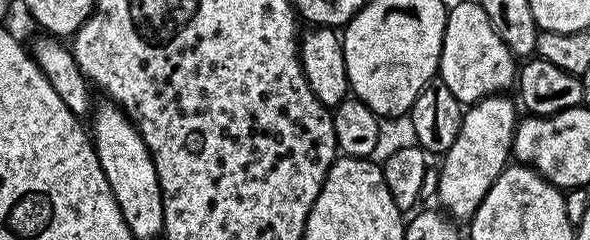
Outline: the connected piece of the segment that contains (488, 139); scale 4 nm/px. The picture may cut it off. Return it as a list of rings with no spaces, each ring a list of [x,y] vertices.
[[[508,95],[487,97],[467,106],[458,139],[454,147],[443,154],[440,177],[435,178],[435,196],[440,197],[439,208],[453,219],[470,219],[478,211],[486,191],[498,179],[498,175],[509,164],[512,157],[512,140],[518,124],[518,105]]]

